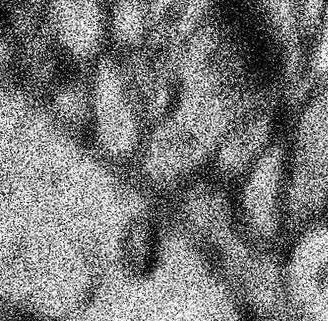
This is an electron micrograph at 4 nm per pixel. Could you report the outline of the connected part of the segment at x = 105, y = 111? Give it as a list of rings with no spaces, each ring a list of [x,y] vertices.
[[[103,54],[89,65],[90,84],[90,126],[89,135],[94,135],[92,144],[107,161],[119,162],[139,151],[144,139],[143,117],[132,99],[132,93],[123,65],[120,60],[109,54]]]

